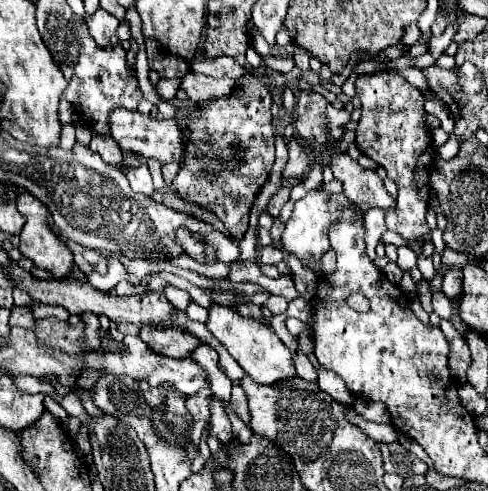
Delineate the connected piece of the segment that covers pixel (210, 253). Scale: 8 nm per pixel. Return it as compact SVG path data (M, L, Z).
M185 227L177 229L175 241L177 241L177 245L181 245L181 249L183 249L185 255L193 257L193 259L199 261L199 263L215 263L215 261L217 261L215 247L209 245L207 241L203 241L201 237L193 235L193 233L191 233L189 229L185 229Z

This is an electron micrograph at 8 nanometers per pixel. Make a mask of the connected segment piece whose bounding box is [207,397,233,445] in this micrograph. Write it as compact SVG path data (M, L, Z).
M213 397L211 401L211 423L209 423L209 431L207 435L211 437L217 437L223 445L227 445L233 437L233 431L231 431L231 421L225 413L225 409L221 407L221 403Z

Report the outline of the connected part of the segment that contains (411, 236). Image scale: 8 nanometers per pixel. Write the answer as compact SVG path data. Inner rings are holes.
M397 71L361 75L355 81L357 97L361 99L361 119L355 129L355 143L363 155L371 157L377 165L387 171L387 177L393 179L399 187L397 205L389 209L385 221L387 229L399 231L409 239L415 249L415 237L429 231L427 225L427 205L429 205L429 171L435 161L435 145L431 131L425 123L425 97L419 89L409 85Z

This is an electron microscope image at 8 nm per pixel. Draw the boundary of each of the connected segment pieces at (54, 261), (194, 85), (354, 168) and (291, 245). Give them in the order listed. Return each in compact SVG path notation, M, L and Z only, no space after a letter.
M21 189L21 197L17 197L17 211L25 217L25 225L23 225L21 233L19 233L19 239L21 239L19 251L27 259L31 259L37 267L47 269L55 279L65 279L67 273L73 267L73 253L65 245L61 235L53 229L49 209L45 209L45 205L41 205L41 201L37 201L37 197L33 197L29 191Z
M187 73L179 89L183 89L191 101L211 101L229 95L233 91L233 85L235 85L233 79L213 79L207 75Z
M335 151L331 155L329 167L335 179L343 183L343 195L353 201L361 211L369 211L371 207L389 209L395 205L395 199L387 193L377 173L361 167L351 155Z
M321 187L309 191L301 201L295 201L295 209L285 223L285 231L281 235L283 249L289 253L295 253L299 261L309 261L309 259L321 259L321 255L331 247L329 243L329 229L331 229L331 219L329 219L329 193Z

